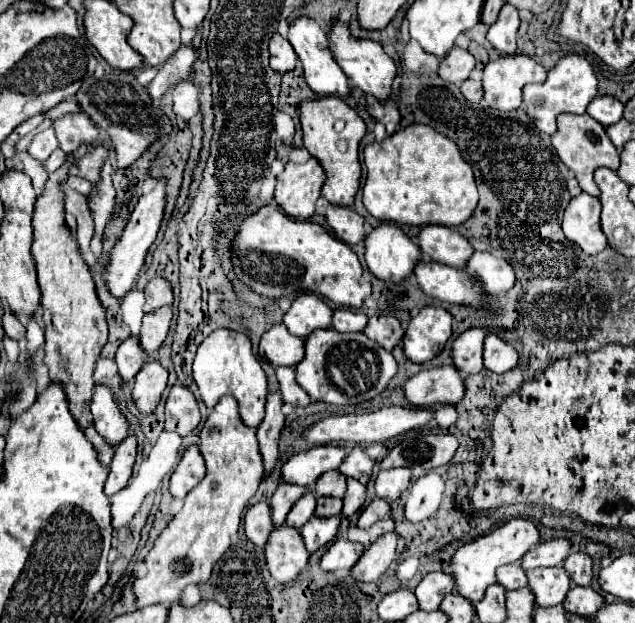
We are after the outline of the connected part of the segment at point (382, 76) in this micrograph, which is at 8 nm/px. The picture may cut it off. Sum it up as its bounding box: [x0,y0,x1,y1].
[330,19,398,103]

